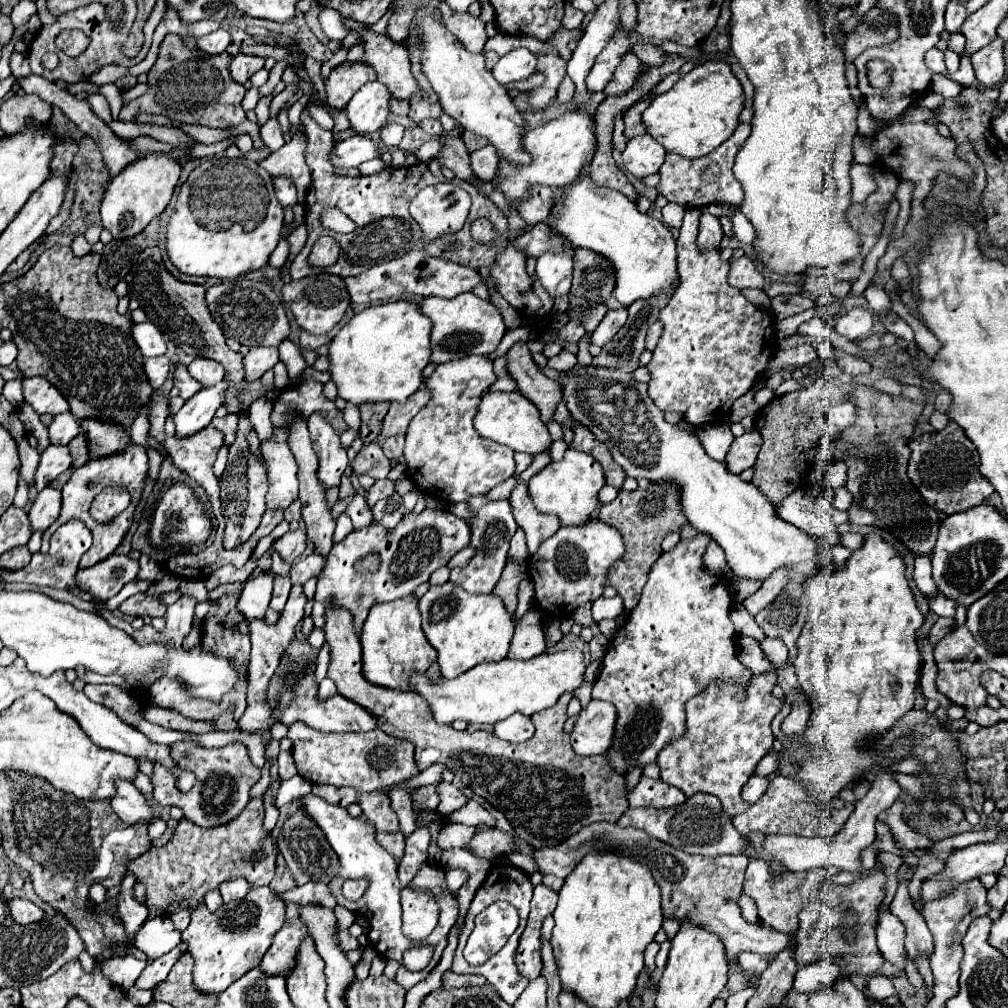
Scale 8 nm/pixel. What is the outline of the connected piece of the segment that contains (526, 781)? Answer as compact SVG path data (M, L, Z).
M328 604L324 634L330 646L328 678L336 682L338 692L378 716L380 730L386 734L410 740L416 746L416 764L420 770L436 762L454 770L464 786L470 786L478 796L498 808L514 826L516 836L532 848L556 846L556 842L564 842L564 838L570 838L576 830L594 822L616 822L628 808L626 778L608 766L608 758L578 756L570 746L570 734L564 732L564 722L572 694L560 696L560 702L556 702L552 710L542 710L532 716L535 732L528 742L504 742L486 730L458 732L452 726L436 724L420 694L376 686L364 678L362 648L350 610Z

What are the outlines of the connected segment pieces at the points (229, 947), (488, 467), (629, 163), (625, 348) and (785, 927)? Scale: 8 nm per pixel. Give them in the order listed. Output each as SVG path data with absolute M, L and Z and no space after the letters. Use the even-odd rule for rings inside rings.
M270 886L252 888L246 900L222 904L216 912L208 912L200 906L192 912L190 926L182 932L182 940L188 944L188 952L194 958L194 986L204 992L220 994L236 978L256 968L270 948L274 934L284 926L286 902Z
M476 354L438 364L426 380L426 388L432 390L432 398L416 418L412 418L404 446L408 478L420 492L446 502L464 502L474 494L492 490L514 474L514 452L508 446L482 438L474 430L474 414L482 392L494 382L496 374L492 370L492 360Z
M650 134L634 136L632 140L628 140L626 150L622 152L626 170L638 178L658 172L664 162L664 156L666 156L664 146L660 146Z
M658 294L648 300L636 300L630 304L628 322L624 328L602 348L602 354L592 360L594 366L612 366L626 372L638 368L638 356L644 352L644 338L650 328L658 320L660 310L670 302L670 294Z
M750 860L746 868L746 882L744 882L744 894L750 896L756 906L758 906L758 916L764 924L772 926L778 932L792 934L798 928L798 914L804 904L808 904L808 896L812 888L819 887L820 882L825 883L826 878L830 878L839 871L834 867L816 868L808 872L784 872L780 882L772 882L770 868L764 860Z

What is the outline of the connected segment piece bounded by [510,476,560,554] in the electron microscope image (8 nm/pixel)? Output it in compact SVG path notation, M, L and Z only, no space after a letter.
M516 476L516 480L518 480L516 488L510 496L512 514L518 522L518 526L526 532L528 552L534 554L538 550L538 546L560 528L560 522L558 522L556 516L536 512L534 504L532 504L532 498L528 494L528 486L518 476Z

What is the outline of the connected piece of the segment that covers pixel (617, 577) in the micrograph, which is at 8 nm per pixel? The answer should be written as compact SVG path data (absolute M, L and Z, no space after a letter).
M650 484L648 490L626 492L620 490L616 500L604 504L598 512L598 520L620 530L626 546L626 554L620 562L616 562L608 572L608 582L618 590L624 600L624 608L632 610L642 594L642 588L648 580L648 572L656 558L660 556L660 544L668 532L678 532L686 518L678 506L678 490L670 488L670 484Z

